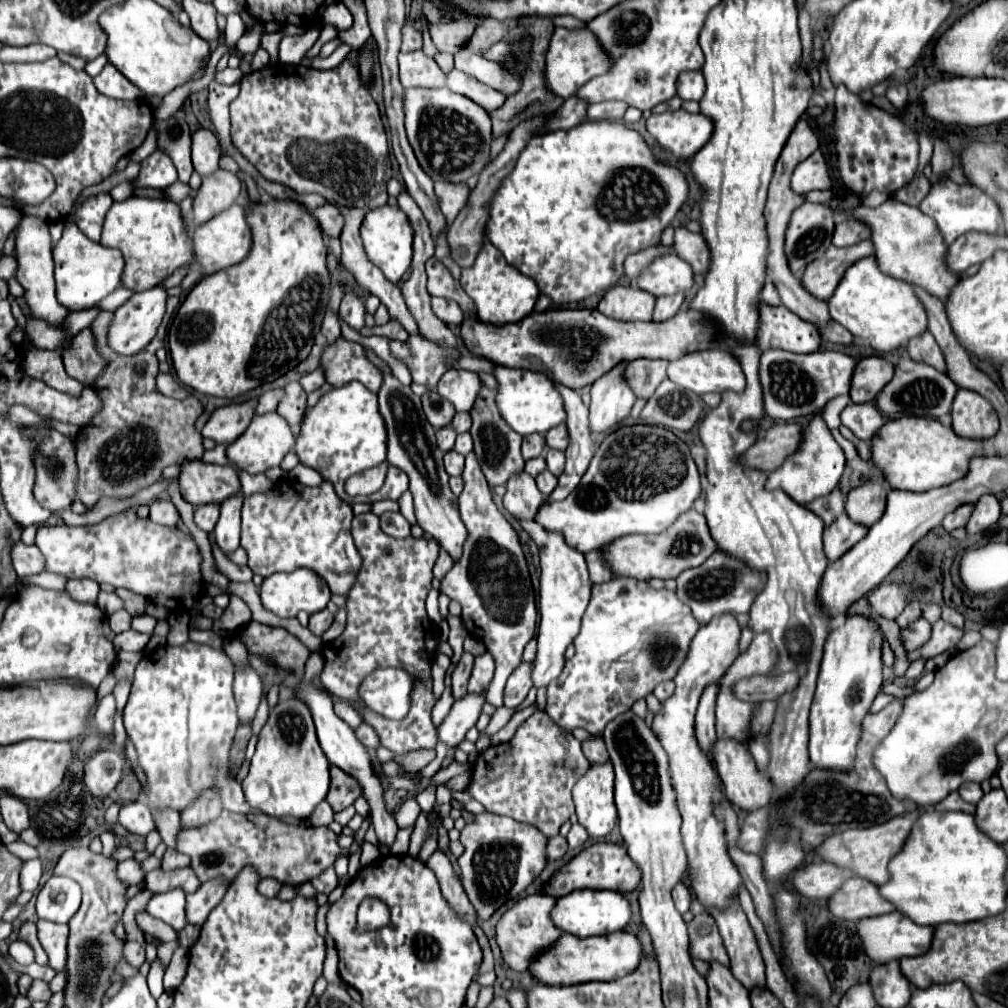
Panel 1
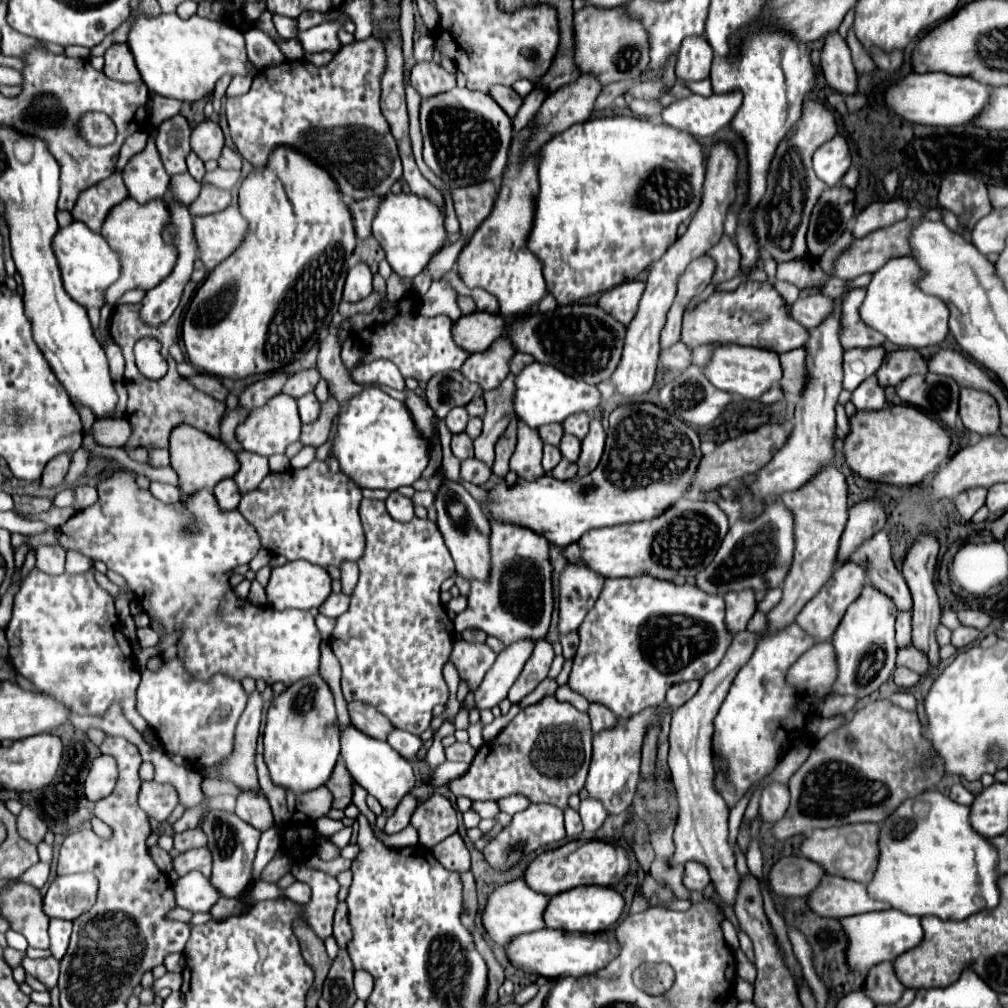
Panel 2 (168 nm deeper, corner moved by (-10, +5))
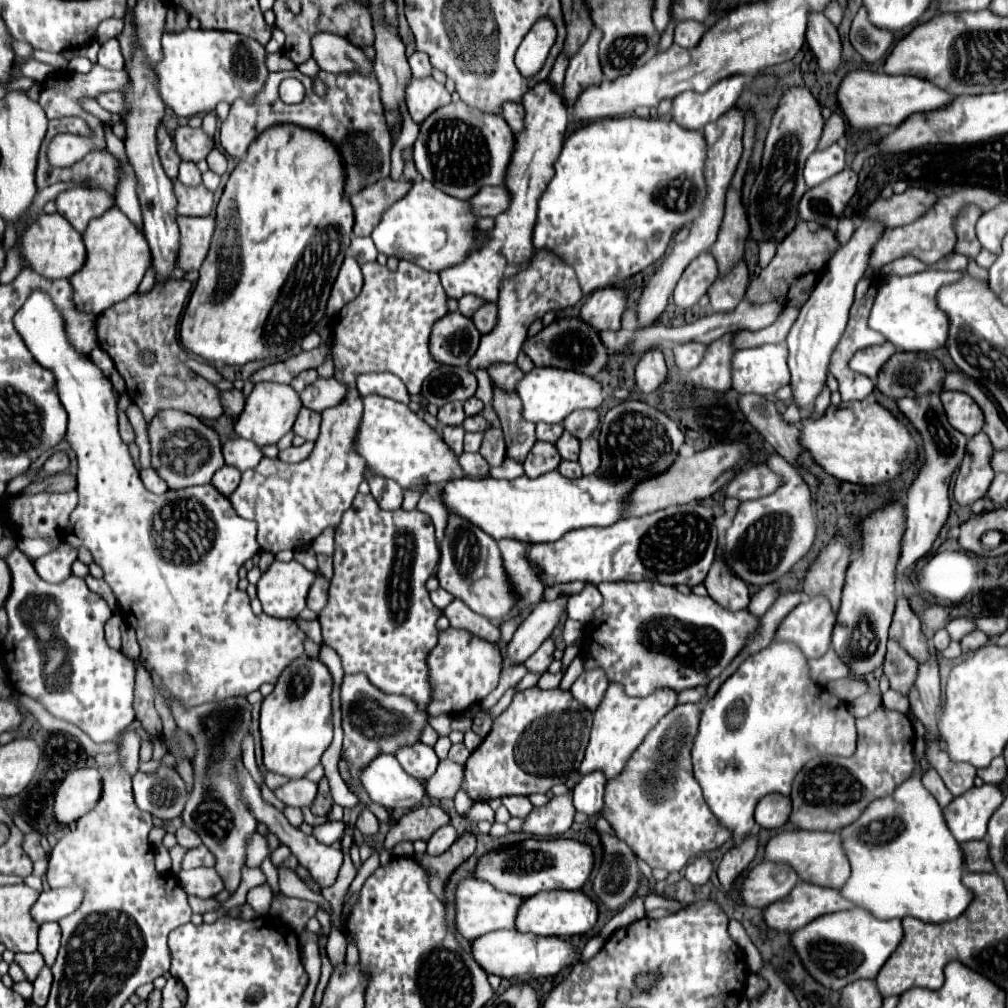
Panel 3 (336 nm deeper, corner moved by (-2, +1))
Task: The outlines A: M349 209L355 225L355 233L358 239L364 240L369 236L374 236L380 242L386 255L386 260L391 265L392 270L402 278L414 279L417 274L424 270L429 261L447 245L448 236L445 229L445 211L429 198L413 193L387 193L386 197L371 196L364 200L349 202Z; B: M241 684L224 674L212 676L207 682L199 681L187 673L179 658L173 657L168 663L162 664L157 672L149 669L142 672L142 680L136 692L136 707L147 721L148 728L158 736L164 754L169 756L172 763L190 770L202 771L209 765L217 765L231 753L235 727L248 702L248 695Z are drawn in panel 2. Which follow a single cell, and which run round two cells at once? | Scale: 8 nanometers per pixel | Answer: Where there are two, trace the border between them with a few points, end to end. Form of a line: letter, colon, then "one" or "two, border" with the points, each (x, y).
A: two, border (384, 197), (378, 205), (376, 214), (371, 222), (372, 234)
B: one

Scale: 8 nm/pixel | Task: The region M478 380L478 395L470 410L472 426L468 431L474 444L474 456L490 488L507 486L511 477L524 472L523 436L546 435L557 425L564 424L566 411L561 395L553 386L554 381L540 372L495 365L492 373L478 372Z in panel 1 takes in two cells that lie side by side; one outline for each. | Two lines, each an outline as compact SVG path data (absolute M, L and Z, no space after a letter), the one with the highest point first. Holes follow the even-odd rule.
M501 365L494 366L492 375L495 376L498 384L495 396L498 412L504 422L519 435L527 436L538 433L544 436L557 425L564 424L566 411L561 395L555 390L554 381L551 378L541 375L540 372Z
M478 372L478 380L478 395L470 410L472 426L468 431L474 444L474 456L480 464L485 479L489 482L490 488L507 486L511 477L524 472L526 462L522 457L523 436L509 427L498 412L495 402L498 384L495 376L489 372Z

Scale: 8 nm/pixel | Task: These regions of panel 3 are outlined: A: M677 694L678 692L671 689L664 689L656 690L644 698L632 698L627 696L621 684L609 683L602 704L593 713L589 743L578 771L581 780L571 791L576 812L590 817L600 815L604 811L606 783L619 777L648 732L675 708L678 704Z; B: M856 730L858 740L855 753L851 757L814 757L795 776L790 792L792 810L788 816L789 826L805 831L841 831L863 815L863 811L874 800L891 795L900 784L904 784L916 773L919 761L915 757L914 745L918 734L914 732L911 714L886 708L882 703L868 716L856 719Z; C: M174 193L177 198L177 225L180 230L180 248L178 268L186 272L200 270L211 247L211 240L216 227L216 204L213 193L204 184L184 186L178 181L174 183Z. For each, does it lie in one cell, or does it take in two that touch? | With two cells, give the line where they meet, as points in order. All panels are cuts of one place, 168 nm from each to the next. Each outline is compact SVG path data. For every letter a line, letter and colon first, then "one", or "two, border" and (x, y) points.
A: two, border (580, 777), (597, 770), (604, 776), (606, 782)
B: one
C: two, border (214, 214), (202, 216), (178, 215)

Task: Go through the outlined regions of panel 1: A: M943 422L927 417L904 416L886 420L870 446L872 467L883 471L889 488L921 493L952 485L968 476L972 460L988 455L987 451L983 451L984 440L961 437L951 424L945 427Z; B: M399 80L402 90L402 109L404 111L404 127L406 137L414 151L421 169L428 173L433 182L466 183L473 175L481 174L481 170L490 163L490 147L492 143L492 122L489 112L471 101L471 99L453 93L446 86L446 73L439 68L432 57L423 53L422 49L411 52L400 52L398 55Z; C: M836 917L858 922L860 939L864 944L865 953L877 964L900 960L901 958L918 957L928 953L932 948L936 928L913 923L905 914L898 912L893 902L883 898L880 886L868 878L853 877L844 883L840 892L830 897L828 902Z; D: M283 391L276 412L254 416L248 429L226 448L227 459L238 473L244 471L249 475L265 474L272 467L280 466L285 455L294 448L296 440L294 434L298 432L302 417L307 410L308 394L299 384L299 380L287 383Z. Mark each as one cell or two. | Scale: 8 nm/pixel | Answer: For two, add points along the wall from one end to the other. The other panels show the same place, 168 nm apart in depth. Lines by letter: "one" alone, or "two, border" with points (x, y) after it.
A: one
B: two, border (446, 86), (417, 86), (404, 89)
C: two, border (895, 910), (877, 916), (869, 916), (858, 922)
D: two, border (275, 412), (287, 423), (294, 433)

